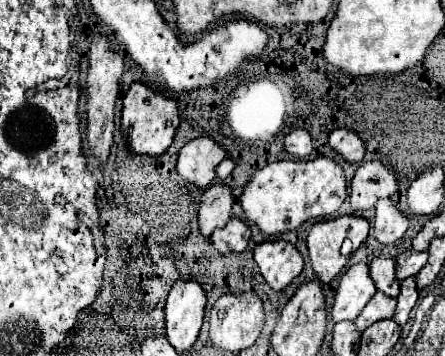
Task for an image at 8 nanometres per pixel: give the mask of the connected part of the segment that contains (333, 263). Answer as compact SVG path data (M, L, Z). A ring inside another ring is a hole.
M343 215L339 219L315 223L311 227L311 231L307 235L307 249L309 249L309 259L313 265L313 271L321 283L331 283L341 273L341 269L345 267L345 263L349 261L353 251L367 239L367 233L369 233L369 223L357 215Z

